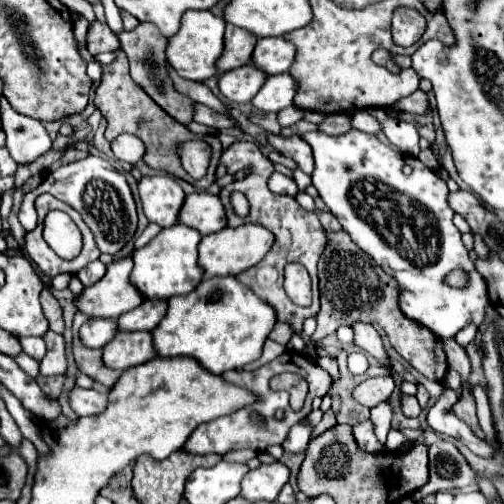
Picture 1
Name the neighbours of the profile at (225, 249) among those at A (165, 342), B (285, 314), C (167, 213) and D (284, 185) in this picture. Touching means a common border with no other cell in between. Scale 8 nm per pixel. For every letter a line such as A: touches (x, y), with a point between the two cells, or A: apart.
A: touches (220, 276)
B: touches (266, 253)
C: apart
D: apart

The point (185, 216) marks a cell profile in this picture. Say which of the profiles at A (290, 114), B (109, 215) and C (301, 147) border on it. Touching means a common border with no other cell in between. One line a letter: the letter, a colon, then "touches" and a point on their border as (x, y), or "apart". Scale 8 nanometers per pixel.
A: apart
B: apart
C: apart

